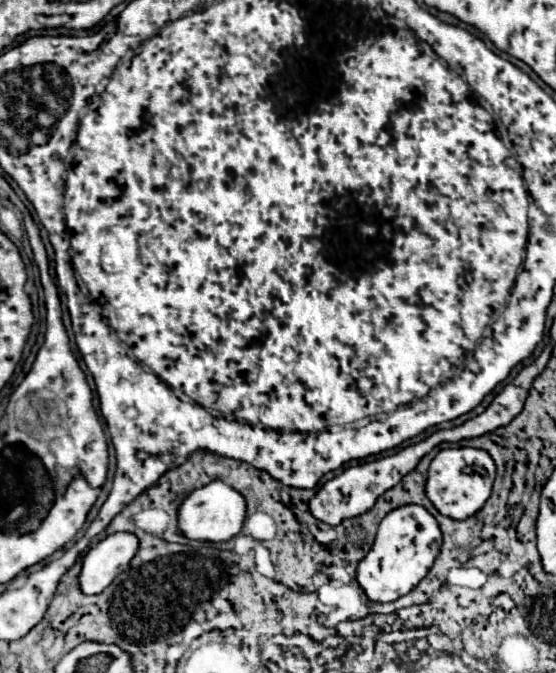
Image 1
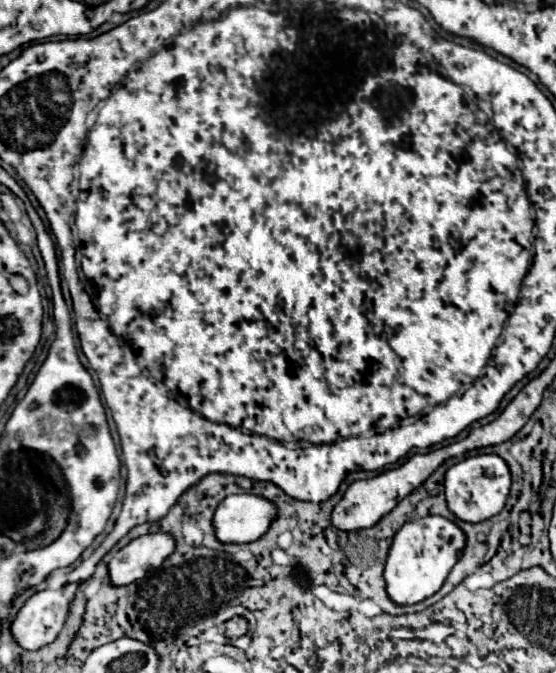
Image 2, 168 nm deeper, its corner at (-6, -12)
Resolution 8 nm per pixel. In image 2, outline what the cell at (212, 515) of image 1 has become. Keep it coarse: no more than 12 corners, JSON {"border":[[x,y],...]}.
{"border":[[233,494],[211,524],[221,544],[261,538],[273,518],[271,502]]}

